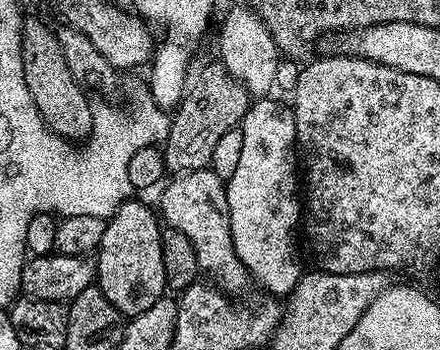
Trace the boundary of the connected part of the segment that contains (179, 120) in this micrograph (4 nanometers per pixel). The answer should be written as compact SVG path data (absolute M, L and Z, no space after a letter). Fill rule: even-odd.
M213 59L188 82L185 96L169 122L169 134L163 142L165 168L170 174L180 175L209 168L211 151L223 136L223 131L238 128L251 104L251 94L227 71L220 60Z

